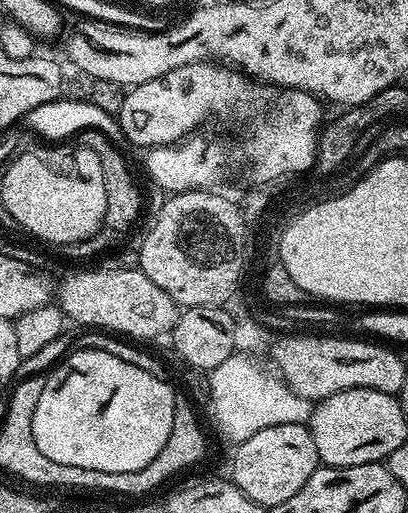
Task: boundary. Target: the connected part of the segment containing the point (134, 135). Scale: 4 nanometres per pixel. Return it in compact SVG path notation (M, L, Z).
M208 61L173 69L173 73L165 73L165 77L157 77L153 81L145 81L130 88L124 94L117 120L125 138L128 138L132 145L136 148L150 149L170 147L172 143L194 136L198 132L195 130L211 118L236 119L243 126L243 147L247 150L248 161L251 162L253 180L258 184L277 177L279 171L302 170L307 173L314 168L316 143L321 130L316 120L325 115L325 107L322 106L324 107L324 104L310 91L276 89L256 81L252 76L244 75L242 71L230 65Z

